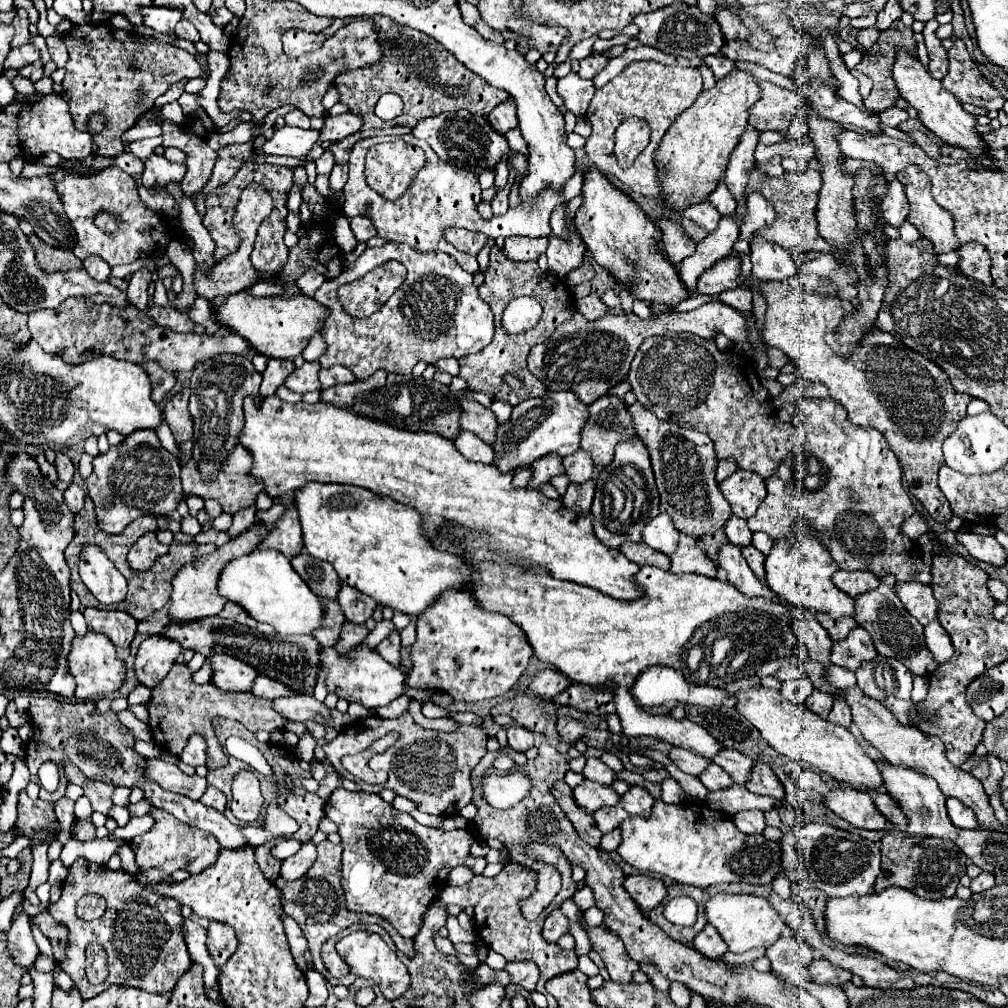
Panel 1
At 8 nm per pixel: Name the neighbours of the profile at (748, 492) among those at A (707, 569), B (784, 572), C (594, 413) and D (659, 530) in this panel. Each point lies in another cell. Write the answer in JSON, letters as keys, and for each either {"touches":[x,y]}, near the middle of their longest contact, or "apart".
{"A":"apart","B":"apart","C":"apart","D":"apart"}

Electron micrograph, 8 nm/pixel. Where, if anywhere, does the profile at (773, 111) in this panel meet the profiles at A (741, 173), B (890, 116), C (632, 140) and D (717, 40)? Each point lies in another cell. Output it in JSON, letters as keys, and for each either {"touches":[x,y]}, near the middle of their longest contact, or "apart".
{"A":{"touches":[754,128]},"B":"apart","C":"apart","D":"apart"}

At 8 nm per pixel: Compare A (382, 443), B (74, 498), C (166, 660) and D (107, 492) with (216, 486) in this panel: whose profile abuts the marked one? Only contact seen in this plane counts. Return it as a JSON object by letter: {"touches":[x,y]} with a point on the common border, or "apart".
{"A":{"touches":[251,465]},"B":"apart","C":"apart","D":{"touches":[180,477]}}

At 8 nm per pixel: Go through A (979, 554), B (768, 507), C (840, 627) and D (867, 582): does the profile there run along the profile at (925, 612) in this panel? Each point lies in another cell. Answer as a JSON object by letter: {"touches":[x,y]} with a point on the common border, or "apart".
{"A":"apart","B":{"touches":[914,581]},"C":"apart","D":"apart"}

